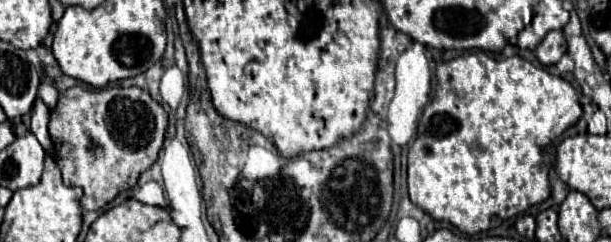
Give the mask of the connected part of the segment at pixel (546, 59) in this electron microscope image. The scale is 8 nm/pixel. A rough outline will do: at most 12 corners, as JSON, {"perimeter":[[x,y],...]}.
{"perimeter":[[560,31],[548,33],[534,49],[542,65],[556,65],[566,53]]}

